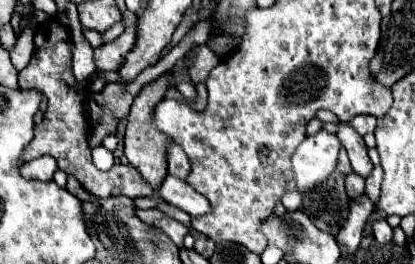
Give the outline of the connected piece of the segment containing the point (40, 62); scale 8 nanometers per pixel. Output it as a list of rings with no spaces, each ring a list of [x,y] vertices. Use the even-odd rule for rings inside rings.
[[[49,20],[35,30],[35,56],[19,72],[19,86],[21,88],[35,88],[35,90],[43,92],[49,100],[49,106],[45,110],[43,122],[39,126],[35,126],[35,130],[33,130],[35,136],[25,146],[21,160],[29,162],[33,158],[49,154],[57,160],[57,166],[65,174],[75,176],[87,192],[91,192],[99,198],[111,196],[115,188],[131,200],[135,200],[139,196],[151,196],[151,192],[153,192],[151,186],[143,180],[143,176],[139,176],[139,172],[135,168],[123,166],[123,164],[115,164],[107,172],[101,172],[95,168],[95,164],[91,160],[91,150],[87,144],[89,124],[85,120],[85,106],[83,106],[89,90],[87,90],[87,84],[77,84],[73,74],[71,74],[73,70],[71,70],[69,44],[71,44],[69,30],[65,26],[61,26],[57,20]]]

